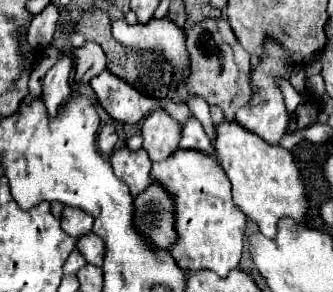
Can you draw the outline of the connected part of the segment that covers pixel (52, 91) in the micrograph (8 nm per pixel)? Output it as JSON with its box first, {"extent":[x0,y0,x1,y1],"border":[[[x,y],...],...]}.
{"extent":[42,55,72,119],"border":[[[62,55],[44,77],[42,103],[48,111],[48,119],[54,119],[60,113],[60,107],[64,107],[64,103],[70,99],[70,73],[72,59],[68,59],[68,55]]]}

